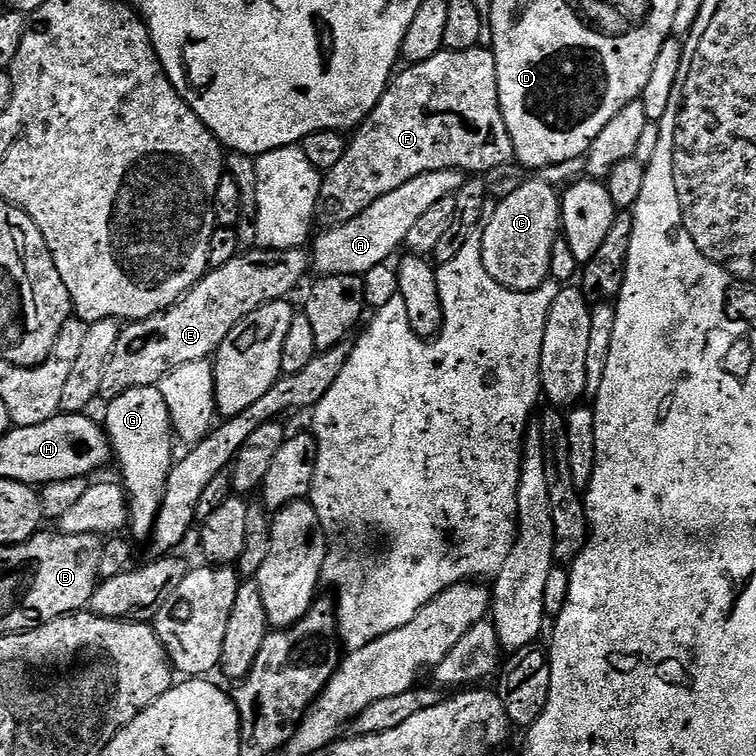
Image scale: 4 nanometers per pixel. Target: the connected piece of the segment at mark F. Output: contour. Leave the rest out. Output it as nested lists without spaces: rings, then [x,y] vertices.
[[[484,46],[461,52],[441,50],[421,64],[405,67],[405,72],[389,83],[378,106],[364,123],[355,129],[352,141],[347,141],[344,152],[330,169],[326,182],[320,186],[319,211],[332,219],[333,225],[345,224],[362,214],[374,202],[398,186],[406,186],[410,178],[427,172],[455,168],[465,174],[484,174],[491,168],[513,163],[512,139],[506,130],[500,109],[500,91],[496,77],[496,56]]]

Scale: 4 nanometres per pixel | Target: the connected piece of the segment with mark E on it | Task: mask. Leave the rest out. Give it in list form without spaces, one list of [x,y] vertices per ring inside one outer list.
[[[288,248],[284,252],[271,250],[245,251],[238,254],[226,266],[211,269],[196,284],[189,289],[171,308],[154,316],[151,321],[140,320],[129,325],[115,351],[113,360],[101,380],[100,393],[105,401],[118,398],[131,388],[151,388],[159,385],[160,379],[170,374],[178,366],[186,362],[207,360],[222,346],[224,339],[234,330],[234,326],[241,324],[251,312],[259,312],[265,304],[272,304],[276,300],[291,297],[291,292],[304,280],[304,275],[310,268],[310,256],[304,248]]]

